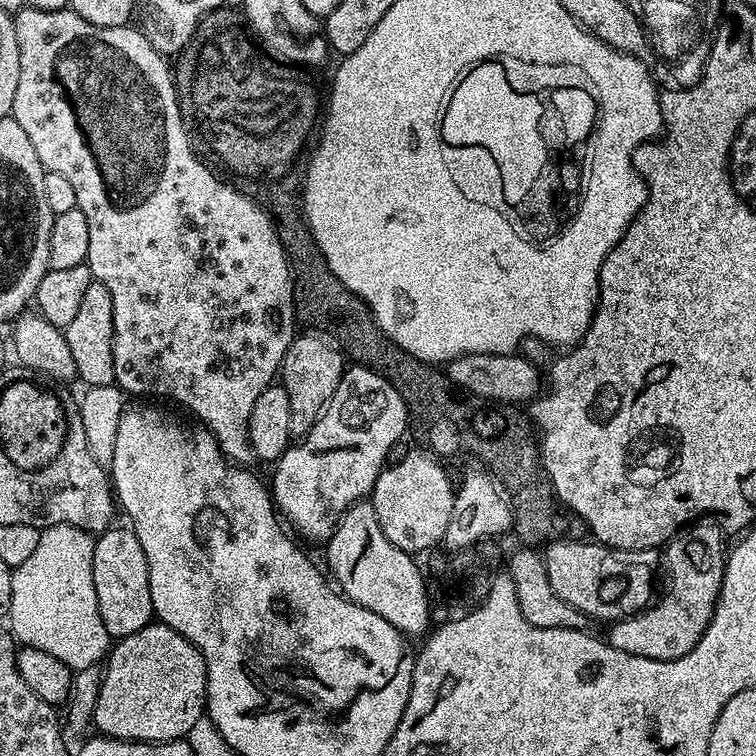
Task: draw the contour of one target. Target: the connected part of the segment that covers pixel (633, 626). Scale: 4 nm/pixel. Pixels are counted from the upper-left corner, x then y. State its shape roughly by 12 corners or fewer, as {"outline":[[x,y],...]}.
{"outline":[[696,522],[663,549],[660,601],[609,627],[614,650],[677,660],[716,609],[721,529]]}

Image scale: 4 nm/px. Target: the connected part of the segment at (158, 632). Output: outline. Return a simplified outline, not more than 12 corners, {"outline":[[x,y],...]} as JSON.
{"outline":[[153,622],[111,645],[92,724],[113,740],[182,740],[208,667]]}

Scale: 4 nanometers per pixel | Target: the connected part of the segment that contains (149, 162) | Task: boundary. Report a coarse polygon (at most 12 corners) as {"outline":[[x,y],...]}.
{"outline":[[15,13],[11,119],[114,302],[115,383],[232,462],[298,335],[143,31]]}

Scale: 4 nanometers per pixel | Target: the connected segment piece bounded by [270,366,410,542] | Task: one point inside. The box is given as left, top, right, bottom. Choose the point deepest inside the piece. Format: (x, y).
(321, 474)

